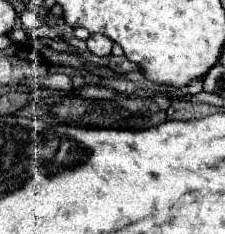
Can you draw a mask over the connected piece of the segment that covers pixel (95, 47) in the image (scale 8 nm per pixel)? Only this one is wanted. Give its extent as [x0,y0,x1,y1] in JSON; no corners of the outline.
[86,35,112,55]

